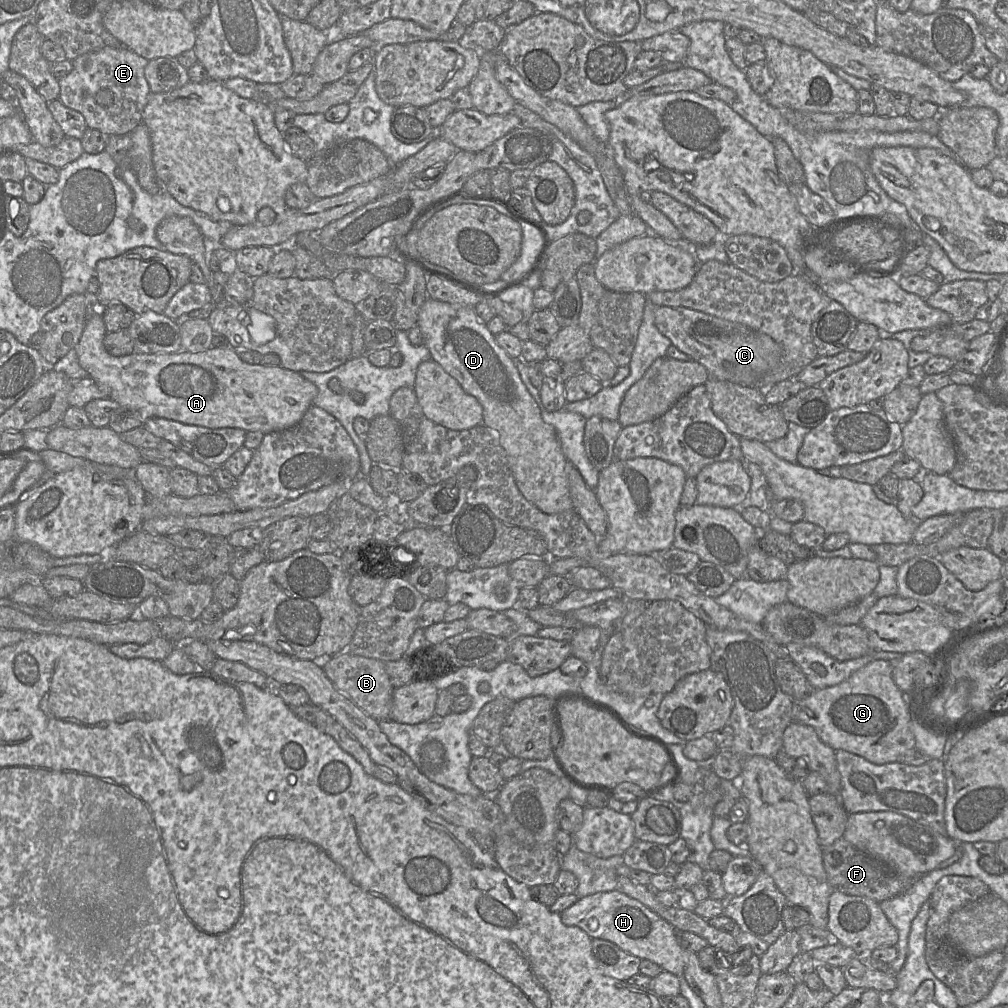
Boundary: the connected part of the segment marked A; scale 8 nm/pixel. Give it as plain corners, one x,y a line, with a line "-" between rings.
93,307
93,311
89,314
83,333
77,345
75,351
77,354
78,362
80,366
88,373
88,376
92,378
99,386
106,388
108,397
117,402
122,408
128,410
135,417
138,417
143,423
149,418
165,418
174,420
188,425
202,426
211,429
217,428
240,428
246,432
260,431
264,434
279,431
289,428
297,424
306,410
313,405
314,398
317,395
317,387
310,381
303,378
299,372
288,370
280,366
267,366
267,365
250,365
242,361
235,349
232,347
211,347
206,351
191,353
186,351
178,351
173,353
156,353
156,354
144,354
134,352
125,356
112,356
110,355
103,344
105,335
107,334
106,327
102,318
101,309

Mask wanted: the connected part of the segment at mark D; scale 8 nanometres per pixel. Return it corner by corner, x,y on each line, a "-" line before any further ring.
427,298
418,314
419,327
431,359
452,376
463,390
474,396
483,407
483,425
494,430
506,452
515,483
523,496
547,514
573,510
565,467
567,459
562,451
555,428
541,417
541,411
521,380
514,359
501,348
487,325
480,321
473,307
452,305

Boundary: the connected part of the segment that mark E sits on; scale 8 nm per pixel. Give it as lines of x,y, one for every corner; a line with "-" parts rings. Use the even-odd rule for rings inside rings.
125,46
104,47
82,54
71,61
72,71
59,79
58,99
66,107
80,112
88,128
97,129
107,136
128,134
142,122
143,111
151,94
144,75
148,61
-
101,89
113,93
114,103
111,106
104,107
96,102
95,95

